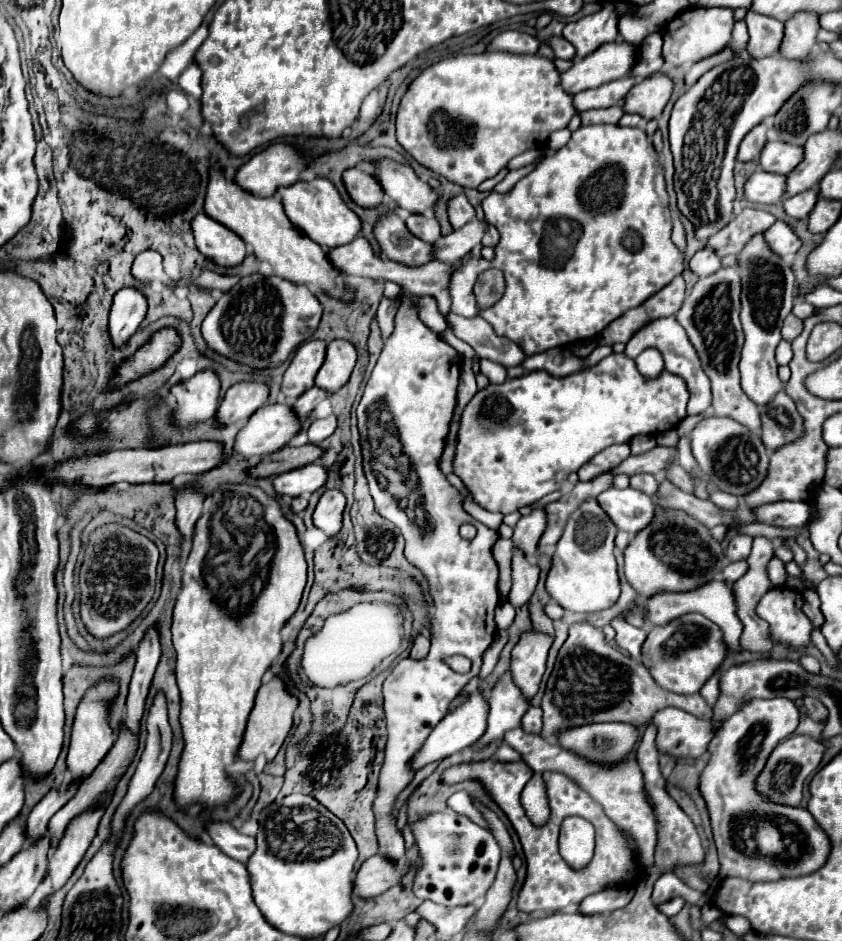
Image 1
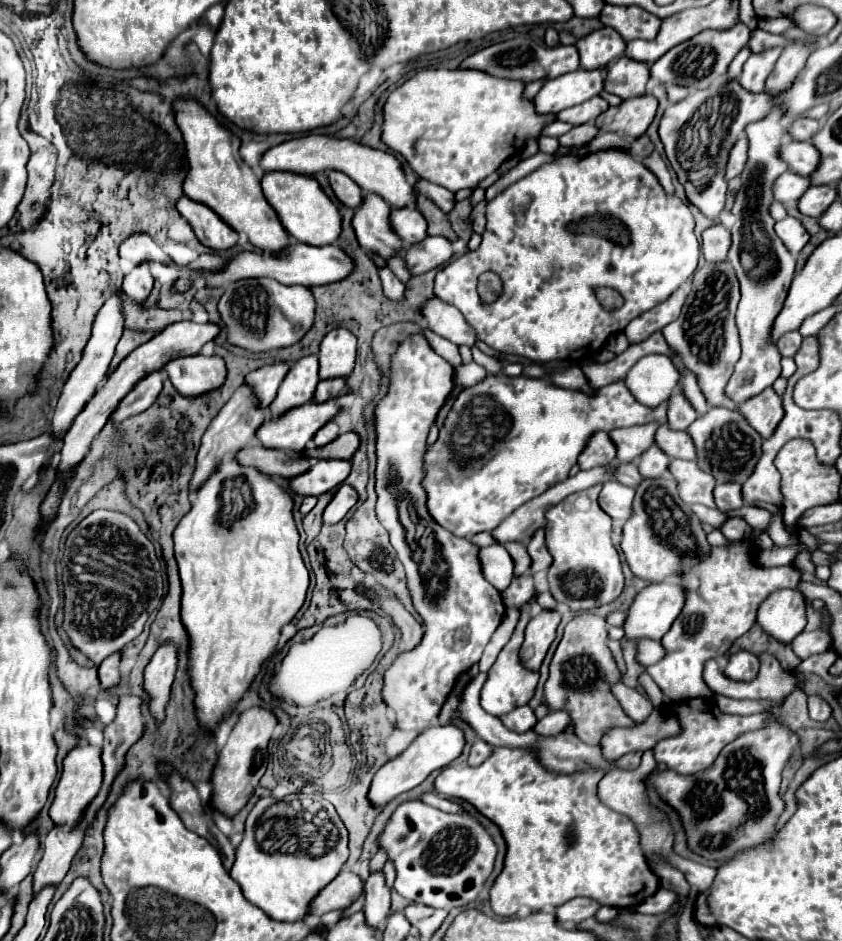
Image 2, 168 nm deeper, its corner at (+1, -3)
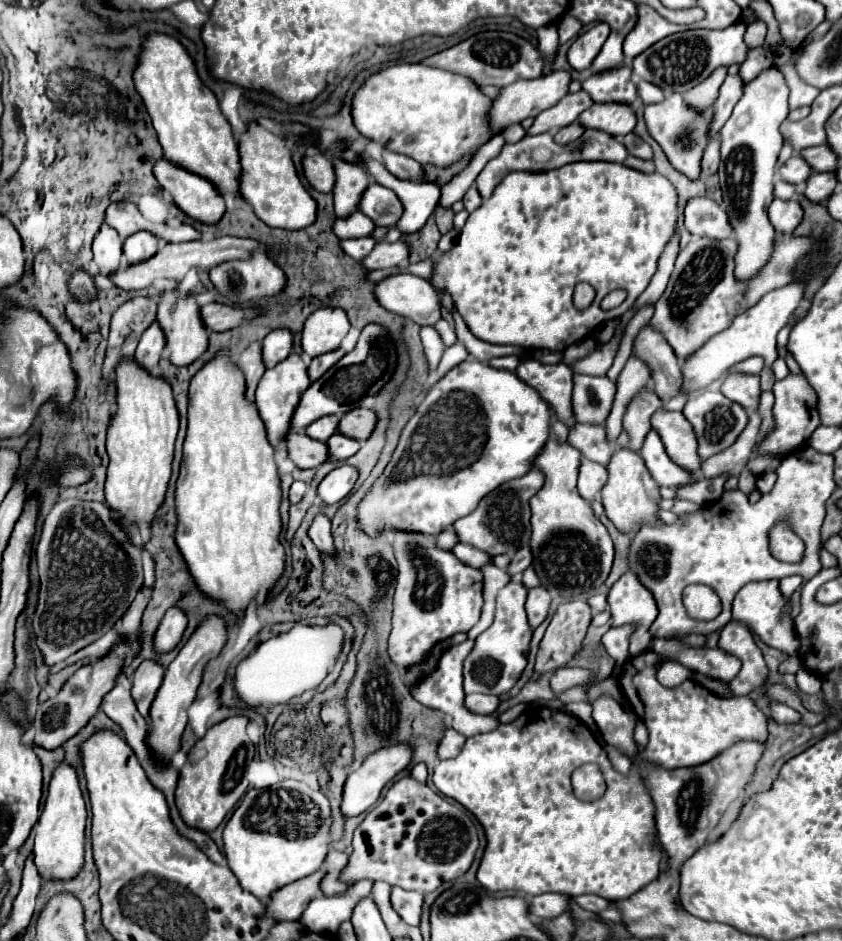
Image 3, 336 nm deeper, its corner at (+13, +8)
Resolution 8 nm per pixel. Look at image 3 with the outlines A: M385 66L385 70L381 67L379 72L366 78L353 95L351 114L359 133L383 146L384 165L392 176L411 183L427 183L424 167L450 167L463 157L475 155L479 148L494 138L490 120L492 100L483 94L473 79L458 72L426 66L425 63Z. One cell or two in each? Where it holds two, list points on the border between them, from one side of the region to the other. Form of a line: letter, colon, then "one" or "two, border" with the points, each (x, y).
A: two, border (384, 149), (409, 156), (423, 167)

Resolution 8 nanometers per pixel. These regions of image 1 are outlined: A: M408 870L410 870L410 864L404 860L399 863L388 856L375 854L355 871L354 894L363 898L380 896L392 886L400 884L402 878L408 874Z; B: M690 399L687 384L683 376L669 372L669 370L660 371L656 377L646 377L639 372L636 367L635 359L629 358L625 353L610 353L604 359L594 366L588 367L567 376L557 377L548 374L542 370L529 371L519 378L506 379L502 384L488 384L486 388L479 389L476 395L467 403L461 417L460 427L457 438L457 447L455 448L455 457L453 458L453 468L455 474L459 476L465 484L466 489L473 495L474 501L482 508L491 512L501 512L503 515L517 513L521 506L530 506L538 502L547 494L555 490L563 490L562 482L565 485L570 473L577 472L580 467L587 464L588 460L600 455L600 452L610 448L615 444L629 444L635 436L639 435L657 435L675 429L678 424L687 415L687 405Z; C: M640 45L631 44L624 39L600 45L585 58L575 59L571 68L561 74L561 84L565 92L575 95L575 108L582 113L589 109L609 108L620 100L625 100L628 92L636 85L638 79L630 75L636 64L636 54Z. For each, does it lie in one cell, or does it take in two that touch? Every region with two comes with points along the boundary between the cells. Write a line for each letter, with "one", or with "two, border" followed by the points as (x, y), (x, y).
A: one
B: one
C: two, border (629, 75), (612, 79), (597, 87), (584, 89), (575, 95)

